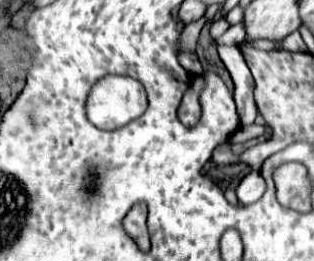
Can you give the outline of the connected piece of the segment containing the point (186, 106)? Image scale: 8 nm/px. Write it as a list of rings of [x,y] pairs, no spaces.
[[[193,76],[193,82],[189,86],[189,92],[181,100],[181,106],[179,106],[177,116],[179,116],[179,120],[185,126],[195,126],[199,122],[199,118],[197,118],[197,96],[201,92],[201,86],[203,86],[203,78]]]

